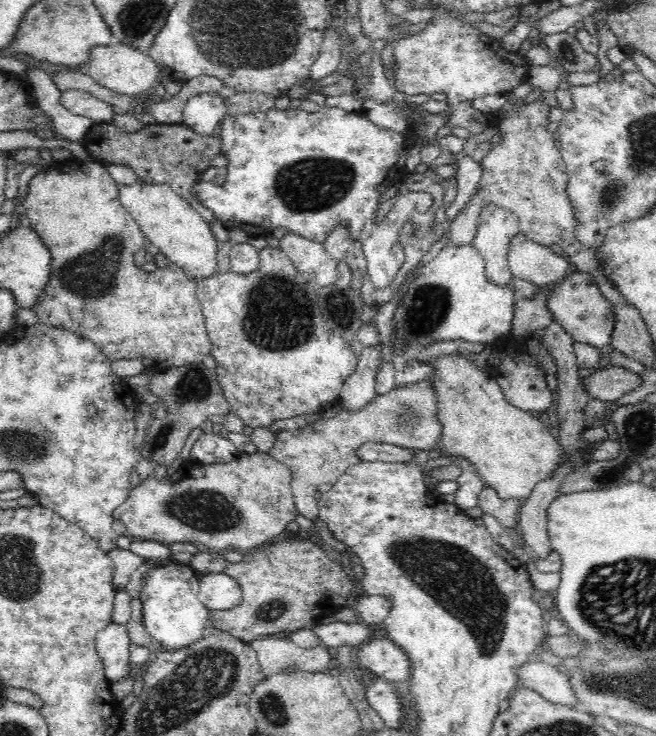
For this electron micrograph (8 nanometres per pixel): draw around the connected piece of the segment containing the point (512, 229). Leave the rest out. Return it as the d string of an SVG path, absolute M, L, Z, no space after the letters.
M494 204L482 210L473 245L485 261L486 278L496 286L511 285L513 274L509 269L507 257L510 241L516 234L520 234L519 219L510 210Z

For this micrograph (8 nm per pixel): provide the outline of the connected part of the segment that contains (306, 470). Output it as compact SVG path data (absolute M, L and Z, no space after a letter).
M430 379L395 386L387 394L376 395L366 406L348 411L344 408L332 418L320 418L308 427L280 431L275 435L269 455L286 464L292 472L290 486L297 511L310 520L319 518L314 493L320 484L334 484L347 469L360 465L358 449L368 442L384 442L409 449L438 449L442 423L438 421L438 397Z

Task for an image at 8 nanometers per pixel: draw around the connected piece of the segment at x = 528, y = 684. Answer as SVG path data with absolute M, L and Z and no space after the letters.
M531 659L517 672L519 686L534 690L544 699L570 708L581 708L573 686L570 685L568 673L554 668L550 664Z

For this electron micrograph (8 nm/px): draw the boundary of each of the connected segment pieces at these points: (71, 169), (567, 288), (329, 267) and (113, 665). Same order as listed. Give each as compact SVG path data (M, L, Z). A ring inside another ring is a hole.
M88 159L84 162L73 160L67 165L68 173L54 165L33 176L28 194L21 201L20 211L26 224L40 234L52 254L48 286L42 292L40 302L32 308L38 315L38 323L68 330L94 342L110 362L140 359L147 369L160 372L170 367L202 363L211 354L211 341L196 294L195 279L174 263L152 273L136 268L134 254L147 241L138 223L118 200L119 185L108 172L108 167Z
M572 270L564 279L553 285L546 306L554 322L558 323L576 342L598 349L610 346L614 324L616 324L614 311L609 301L602 296L594 277L587 272Z
M288 233L279 240L279 246L298 272L305 274L316 287L336 282L339 262L326 251L323 243Z
M110 621L95 638L96 651L102 657L105 676L109 682L120 682L128 677L130 664L130 635L127 625Z

